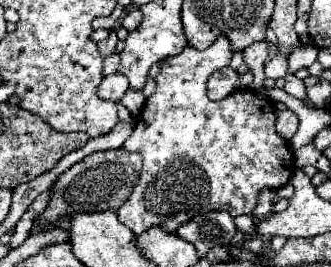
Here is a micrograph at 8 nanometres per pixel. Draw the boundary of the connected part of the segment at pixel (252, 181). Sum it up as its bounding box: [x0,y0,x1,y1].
[117,37,293,233]

